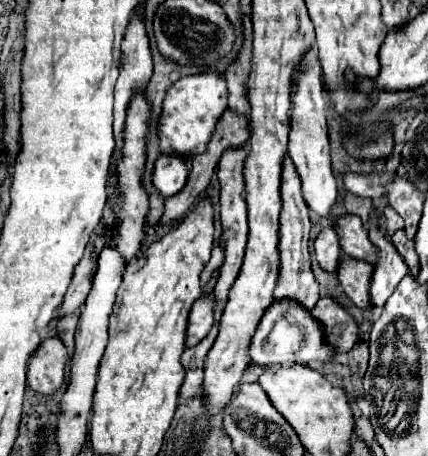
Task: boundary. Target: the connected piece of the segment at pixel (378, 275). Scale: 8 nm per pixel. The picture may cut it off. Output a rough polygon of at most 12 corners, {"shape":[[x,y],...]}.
{"shape":[[369,221],[369,241],[377,247],[369,285],[369,303],[383,307],[407,265]]}

